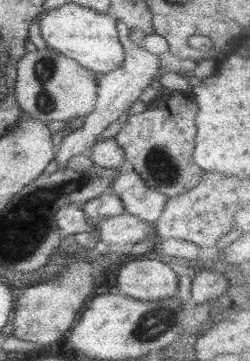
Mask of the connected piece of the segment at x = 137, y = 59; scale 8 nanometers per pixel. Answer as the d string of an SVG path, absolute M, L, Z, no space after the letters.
M116 19L116 23L118 26L118 37L123 45L124 61L119 68L101 74L97 78L97 96L93 112L84 117L83 126L69 130L69 134L63 137L62 142L55 149L54 159L59 164L59 168L66 168L67 161L73 158L73 156L88 153L96 143L97 137L101 135L101 131L105 130L105 127L108 127L111 122L115 122L121 114L127 112L135 100L139 100L143 90L147 86L151 86L153 80L159 80L159 76L161 76L161 71L163 70L161 55L149 52L141 42L131 41L127 23L123 23L121 19Z

